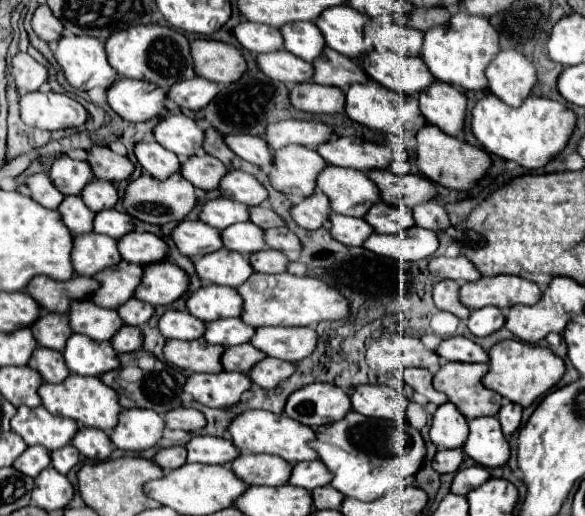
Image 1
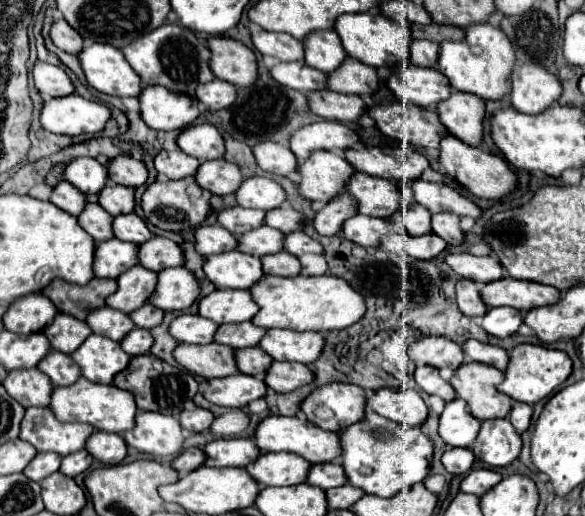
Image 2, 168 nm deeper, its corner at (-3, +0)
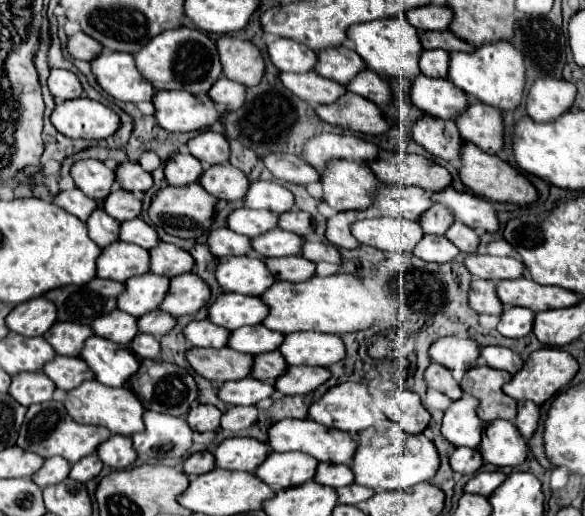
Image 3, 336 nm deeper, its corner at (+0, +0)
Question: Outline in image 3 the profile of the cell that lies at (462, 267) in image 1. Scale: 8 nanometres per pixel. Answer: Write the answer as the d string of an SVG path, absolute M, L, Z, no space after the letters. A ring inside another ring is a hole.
M465 255L463 265L471 271L473 277L479 279L519 279L525 275L525 267L517 257L491 257L491 255Z

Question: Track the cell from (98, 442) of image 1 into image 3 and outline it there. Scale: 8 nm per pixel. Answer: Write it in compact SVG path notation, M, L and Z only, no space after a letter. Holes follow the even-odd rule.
M111 435L111 439L103 441L97 447L97 455L105 465L109 465L113 469L129 467L137 457L131 437L125 437L125 435Z

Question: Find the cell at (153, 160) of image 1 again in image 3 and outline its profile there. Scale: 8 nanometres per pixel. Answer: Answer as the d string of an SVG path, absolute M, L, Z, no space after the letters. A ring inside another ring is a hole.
M173 155L165 161L165 179L169 185L187 185L195 183L203 173L199 159L193 155Z

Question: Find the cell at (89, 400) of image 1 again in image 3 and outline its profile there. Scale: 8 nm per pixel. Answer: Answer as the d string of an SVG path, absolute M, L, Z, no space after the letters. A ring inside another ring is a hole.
M85 381L83 385L71 389L67 393L67 399L63 401L67 413L79 421L79 423L89 423L89 425L103 425L107 427L111 433L119 433L119 435L133 435L145 429L143 425L143 405L139 403L139 399L125 387L119 389L109 389L107 385L101 385L99 381Z

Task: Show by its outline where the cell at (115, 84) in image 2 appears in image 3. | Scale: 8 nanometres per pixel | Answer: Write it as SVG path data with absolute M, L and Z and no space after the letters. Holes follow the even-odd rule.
M101 51L91 61L91 71L101 89L117 101L151 101L155 93L151 83L137 71L133 55L129 53Z

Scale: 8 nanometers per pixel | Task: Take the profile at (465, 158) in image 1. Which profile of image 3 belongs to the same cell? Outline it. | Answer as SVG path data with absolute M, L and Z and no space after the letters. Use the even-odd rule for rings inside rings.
M465 143L461 147L461 165L459 165L457 173L459 173L459 179L463 181L465 187L469 187L475 195L491 199L491 201L527 205L527 203L537 199L537 191L535 191L535 187L531 185L531 181L525 175L521 175L517 169L513 169L509 163L505 163L497 155L483 153L473 143Z

